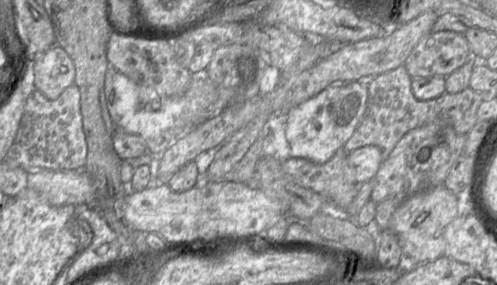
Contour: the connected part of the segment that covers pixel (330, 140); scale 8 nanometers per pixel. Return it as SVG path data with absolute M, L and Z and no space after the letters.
M336 81L314 97L290 108L285 127L291 157L323 164L352 136L367 107L368 85L358 81Z

